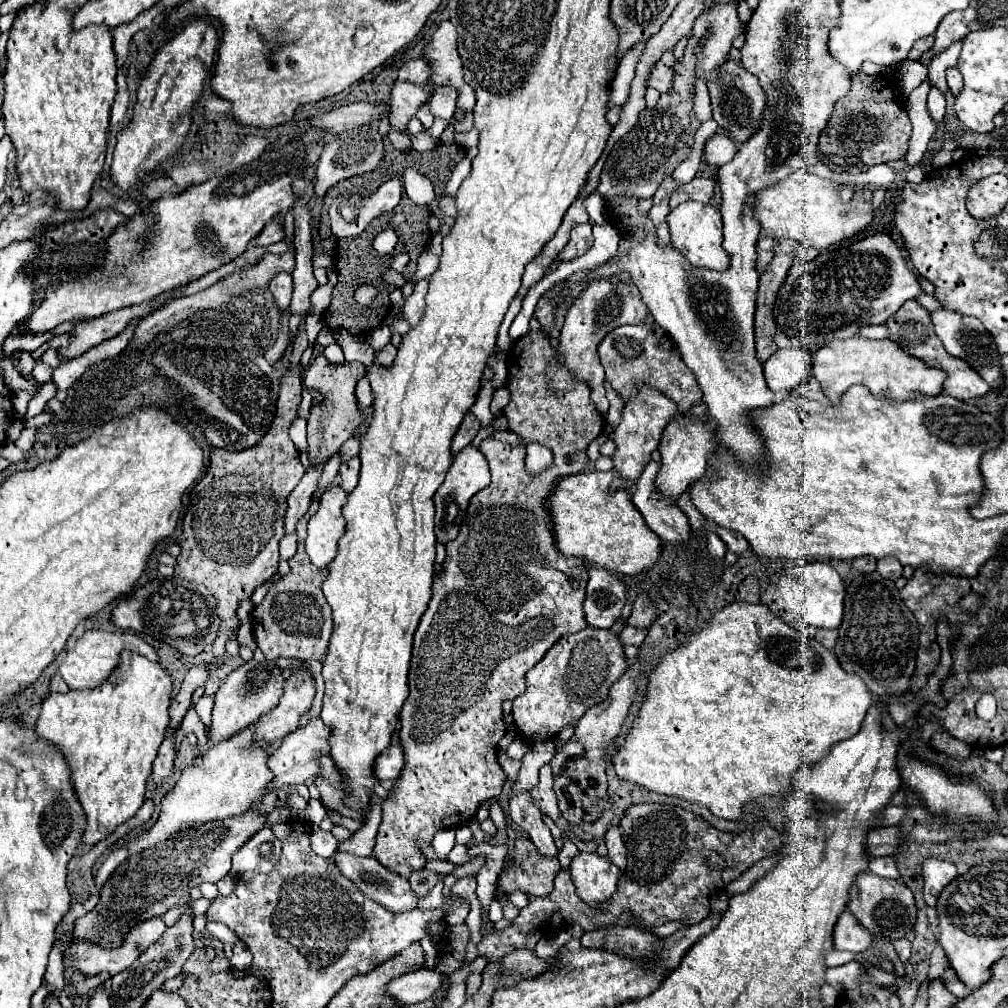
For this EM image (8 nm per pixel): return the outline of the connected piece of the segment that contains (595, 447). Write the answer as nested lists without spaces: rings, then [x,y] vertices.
[[[601,434],[598,438],[593,440],[587,449],[587,455],[591,462],[595,462],[599,456],[601,456],[600,453],[600,447],[603,443],[605,443],[608,439],[611,439],[612,435],[605,436],[605,434]]]

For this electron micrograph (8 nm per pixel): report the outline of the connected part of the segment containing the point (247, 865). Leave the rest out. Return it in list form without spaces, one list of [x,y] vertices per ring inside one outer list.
[[[269,826],[261,828],[255,836],[251,836],[251,842],[245,842],[233,858],[231,876],[243,874],[247,870],[251,872],[271,872],[281,856],[281,842],[271,832]]]

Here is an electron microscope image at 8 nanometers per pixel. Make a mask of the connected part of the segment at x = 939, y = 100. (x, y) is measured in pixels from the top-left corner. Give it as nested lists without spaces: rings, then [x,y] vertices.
[[[931,86],[931,94],[927,96],[927,110],[929,110],[929,116],[933,118],[933,122],[937,122],[937,124],[945,116],[945,96],[935,86]]]

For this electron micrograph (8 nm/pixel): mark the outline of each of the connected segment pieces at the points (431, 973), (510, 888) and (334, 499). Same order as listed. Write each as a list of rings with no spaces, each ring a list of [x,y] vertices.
[[[421,968],[391,980],[387,990],[395,1000],[403,1004],[417,1004],[425,1002],[427,998],[435,998],[435,994],[439,994],[439,986],[443,986],[443,978],[445,974],[437,972],[435,968]]]
[[[519,836],[515,838],[511,864],[499,874],[499,884],[505,894],[523,892],[527,896],[547,896],[553,890],[553,880],[559,870],[559,860],[543,858],[527,836]]]
[[[333,486],[321,494],[319,510],[309,520],[305,550],[319,568],[327,568],[337,556],[339,538],[345,532],[345,518],[341,514],[345,502],[347,492],[341,486]]]

